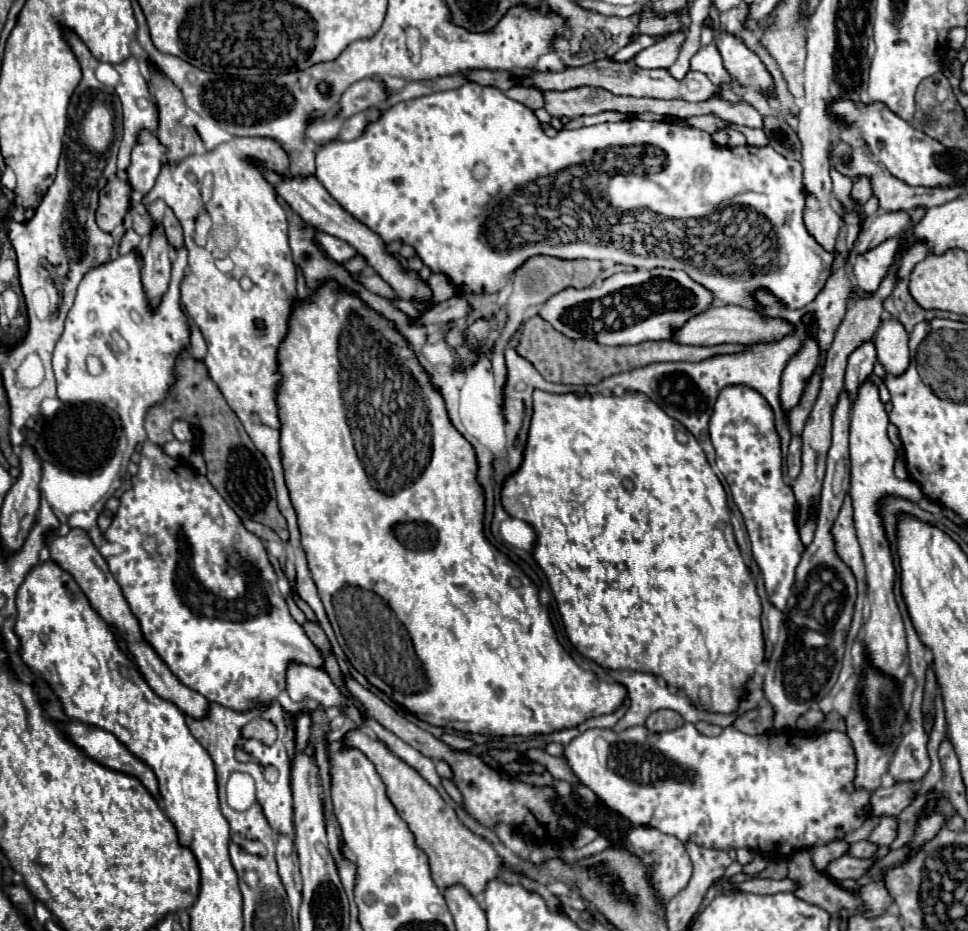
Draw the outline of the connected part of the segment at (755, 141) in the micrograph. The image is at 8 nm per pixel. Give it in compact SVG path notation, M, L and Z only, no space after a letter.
M735 125L735 127L741 133L745 133L749 145L753 145L753 147L765 147L765 145L769 145L769 139L767 139L767 135L761 129L749 129L749 127L739 127L739 125Z

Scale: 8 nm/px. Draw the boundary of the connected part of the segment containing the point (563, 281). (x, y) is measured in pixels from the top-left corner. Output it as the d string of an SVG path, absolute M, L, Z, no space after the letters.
M539 255L539 257L531 257L521 269L515 271L513 275L513 293L505 305L505 325L501 327L495 347L491 351L491 361L493 361L493 375L495 375L495 383L499 389L499 399L501 399L501 389L505 383L505 361L503 361L503 349L509 341L509 337L519 329L519 325L529 317L529 307L541 307L551 295L567 289L567 287L575 287L575 289L583 289L593 285L599 275L601 275L601 263L599 261L591 261L591 259L575 259L575 261L563 261L563 259L555 259L555 257L547 257L547 255Z

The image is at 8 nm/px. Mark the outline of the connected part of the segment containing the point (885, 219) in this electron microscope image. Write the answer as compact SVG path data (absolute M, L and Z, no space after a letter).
M903 211L879 215L879 217L875 217L875 219L869 223L869 227L859 235L859 239L855 241L855 245L853 245L851 251L857 253L857 255L863 255L863 251L871 251L871 247L877 247L879 243L883 243L883 241L887 241L887 239L899 237L909 223L911 223L911 219L909 219L909 215L903 213Z

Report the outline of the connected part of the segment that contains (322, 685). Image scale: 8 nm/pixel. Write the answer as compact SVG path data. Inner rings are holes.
M297 663L287 669L287 693L293 701L305 703L313 699L323 707L345 707L351 703L323 669Z

